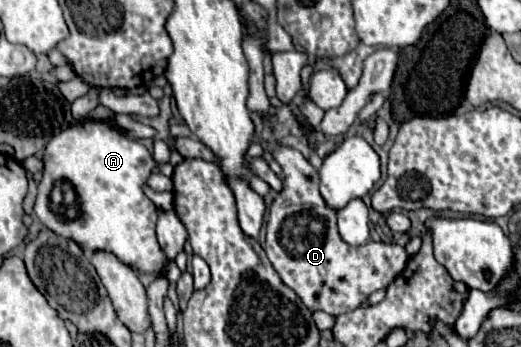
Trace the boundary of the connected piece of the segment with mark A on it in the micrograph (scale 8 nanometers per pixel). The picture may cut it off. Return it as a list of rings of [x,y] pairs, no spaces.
[[[82,120],[52,138],[44,148],[42,160],[42,182],[38,184],[38,198],[34,206],[34,214],[40,218],[42,224],[64,238],[72,238],[86,252],[106,250],[116,254],[124,264],[136,266],[138,270],[156,274],[166,270],[170,282],[176,282],[180,278],[182,272],[176,268],[174,262],[164,264],[164,254],[156,242],[154,228],[158,220],[158,208],[144,194],[144,184],[152,174],[156,162],[138,140],[130,140],[116,124]]]

